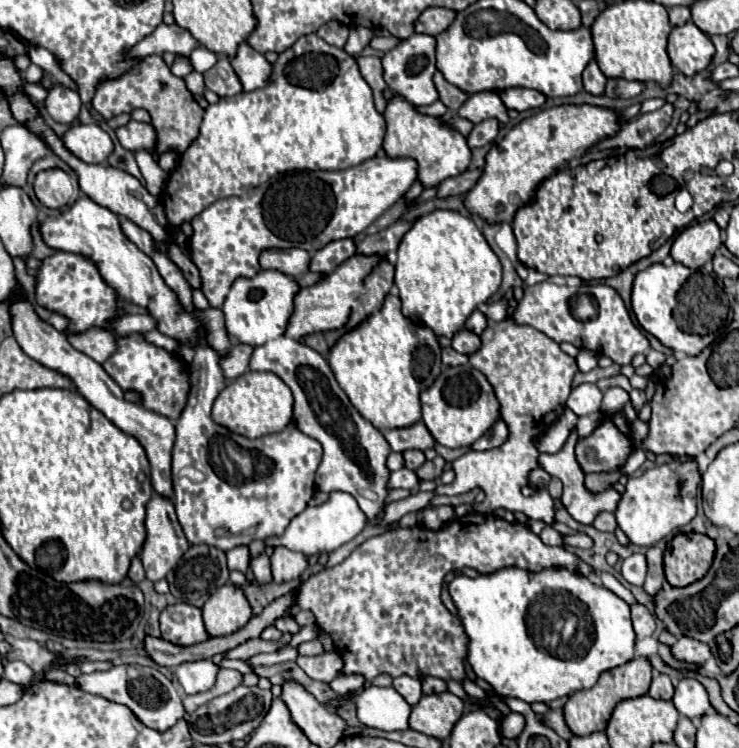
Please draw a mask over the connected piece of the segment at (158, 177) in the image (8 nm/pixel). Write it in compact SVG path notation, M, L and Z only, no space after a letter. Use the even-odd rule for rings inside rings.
M138 150L134 153L136 162L145 179L145 187L150 194L160 196L166 186L168 174L161 169L146 150Z

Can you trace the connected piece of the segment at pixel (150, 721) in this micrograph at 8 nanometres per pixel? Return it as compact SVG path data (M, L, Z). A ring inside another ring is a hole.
M137 664L113 666L107 672L81 674L76 679L76 684L81 690L85 690L89 694L99 694L111 702L125 704L147 728L153 728L157 732L169 730L179 718L185 716L185 708L181 704L177 688L159 670L149 668L149 666L137 666Z

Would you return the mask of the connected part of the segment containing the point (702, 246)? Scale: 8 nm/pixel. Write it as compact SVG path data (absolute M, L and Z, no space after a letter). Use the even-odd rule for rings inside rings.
M713 220L687 226L671 246L671 258L687 268L701 268L721 246L721 230Z

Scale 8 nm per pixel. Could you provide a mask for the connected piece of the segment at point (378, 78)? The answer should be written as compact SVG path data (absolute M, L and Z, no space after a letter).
M357 56L357 64L359 70L363 74L363 78L367 80L367 84L373 90L373 98L375 98L375 108L383 114L387 100L383 98L383 92L387 90L387 84L383 80L383 64L381 58L377 56Z

